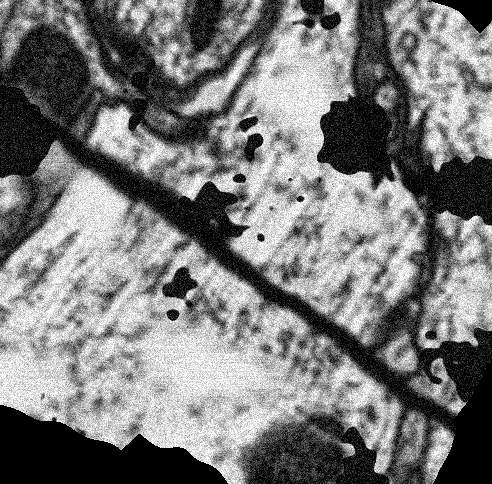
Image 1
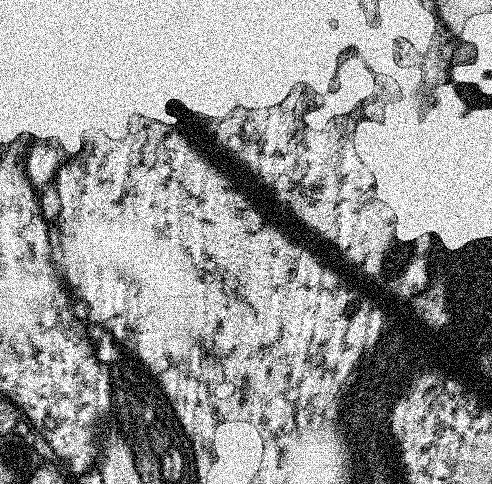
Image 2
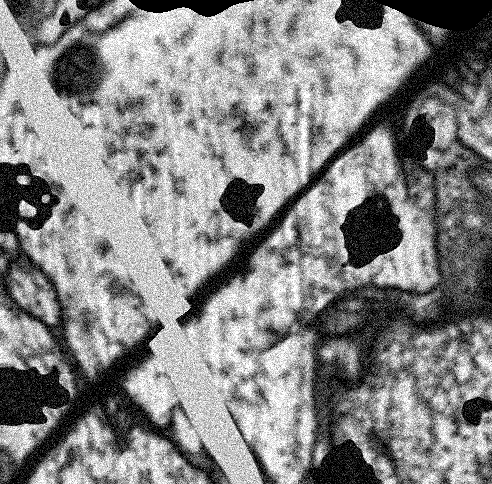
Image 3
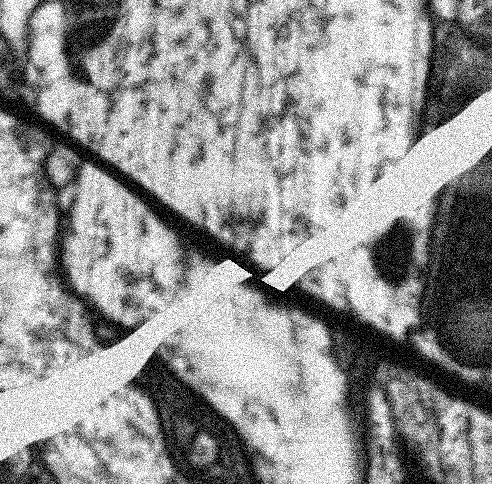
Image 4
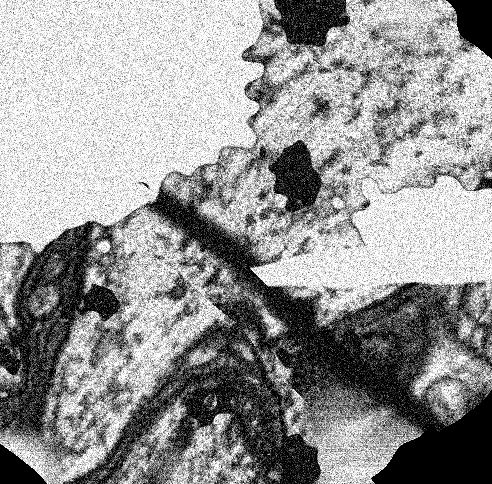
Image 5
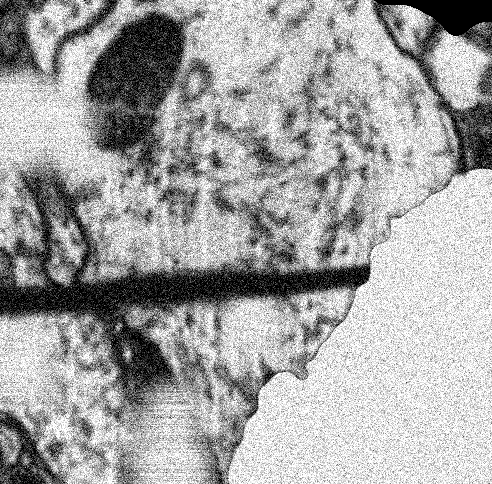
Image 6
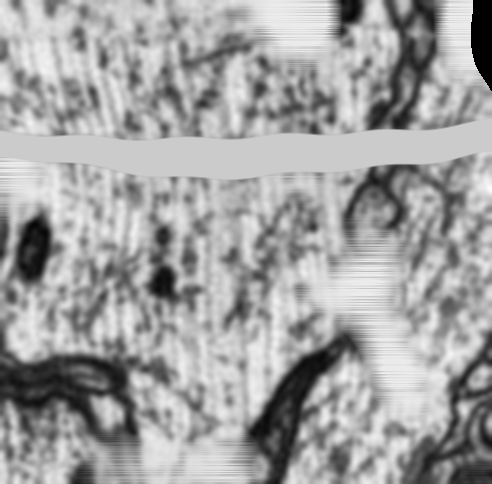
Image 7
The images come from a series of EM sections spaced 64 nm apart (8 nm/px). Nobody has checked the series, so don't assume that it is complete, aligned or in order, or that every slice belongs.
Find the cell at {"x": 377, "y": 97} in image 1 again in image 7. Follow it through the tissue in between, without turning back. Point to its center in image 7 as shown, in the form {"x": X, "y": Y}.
{"x": 261, "y": 469}

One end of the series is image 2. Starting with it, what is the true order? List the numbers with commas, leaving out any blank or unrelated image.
2, 6, 4, 5, 1, 7, 3

